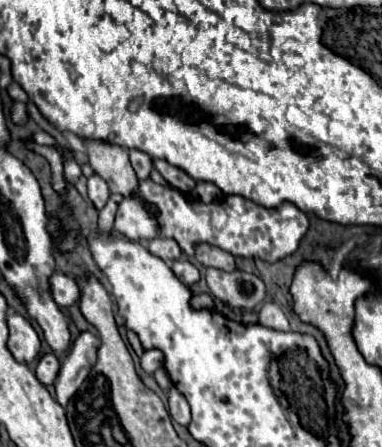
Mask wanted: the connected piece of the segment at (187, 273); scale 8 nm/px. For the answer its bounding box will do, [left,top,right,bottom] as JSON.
[171,259,199,285]

